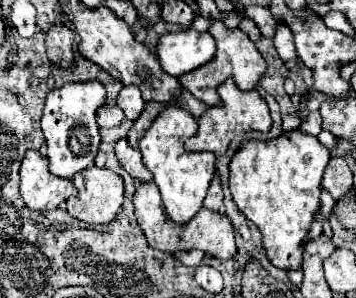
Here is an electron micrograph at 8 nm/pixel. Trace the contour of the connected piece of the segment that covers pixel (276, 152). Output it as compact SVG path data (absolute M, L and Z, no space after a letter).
M301 129L285 131L271 141L245 141L231 159L229 187L233 201L261 229L269 259L281 269L301 267L301 241L311 227L313 213L319 209L321 177L329 159L331 151L317 137Z

